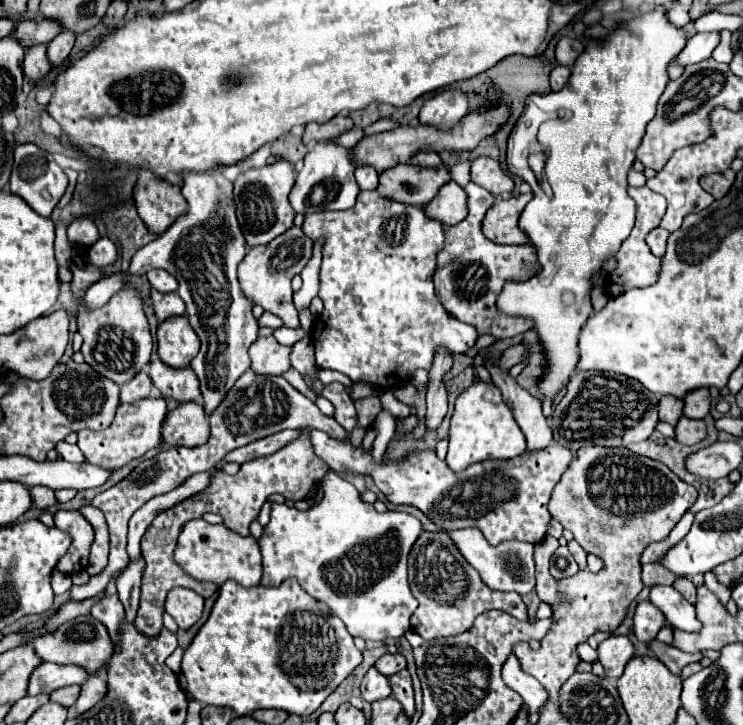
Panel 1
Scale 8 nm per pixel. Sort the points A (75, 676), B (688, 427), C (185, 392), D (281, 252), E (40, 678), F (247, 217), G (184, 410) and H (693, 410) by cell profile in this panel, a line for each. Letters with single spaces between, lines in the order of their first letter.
A E
B
C
D
F
G
H

